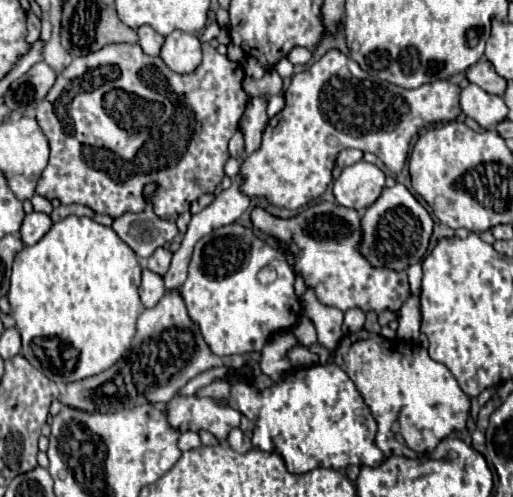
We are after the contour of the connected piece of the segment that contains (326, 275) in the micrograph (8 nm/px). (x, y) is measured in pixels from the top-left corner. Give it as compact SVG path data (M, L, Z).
M331 202L311 204L307 210L291 220L279 220L261 208L251 212L253 226L269 232L281 242L283 250L293 250L297 266L307 286L311 286L317 298L327 306L349 310L359 306L363 312L399 310L409 296L409 282L405 272L393 272L387 268L371 268L369 262L357 252L361 242L359 214L351 208L343 208Z

